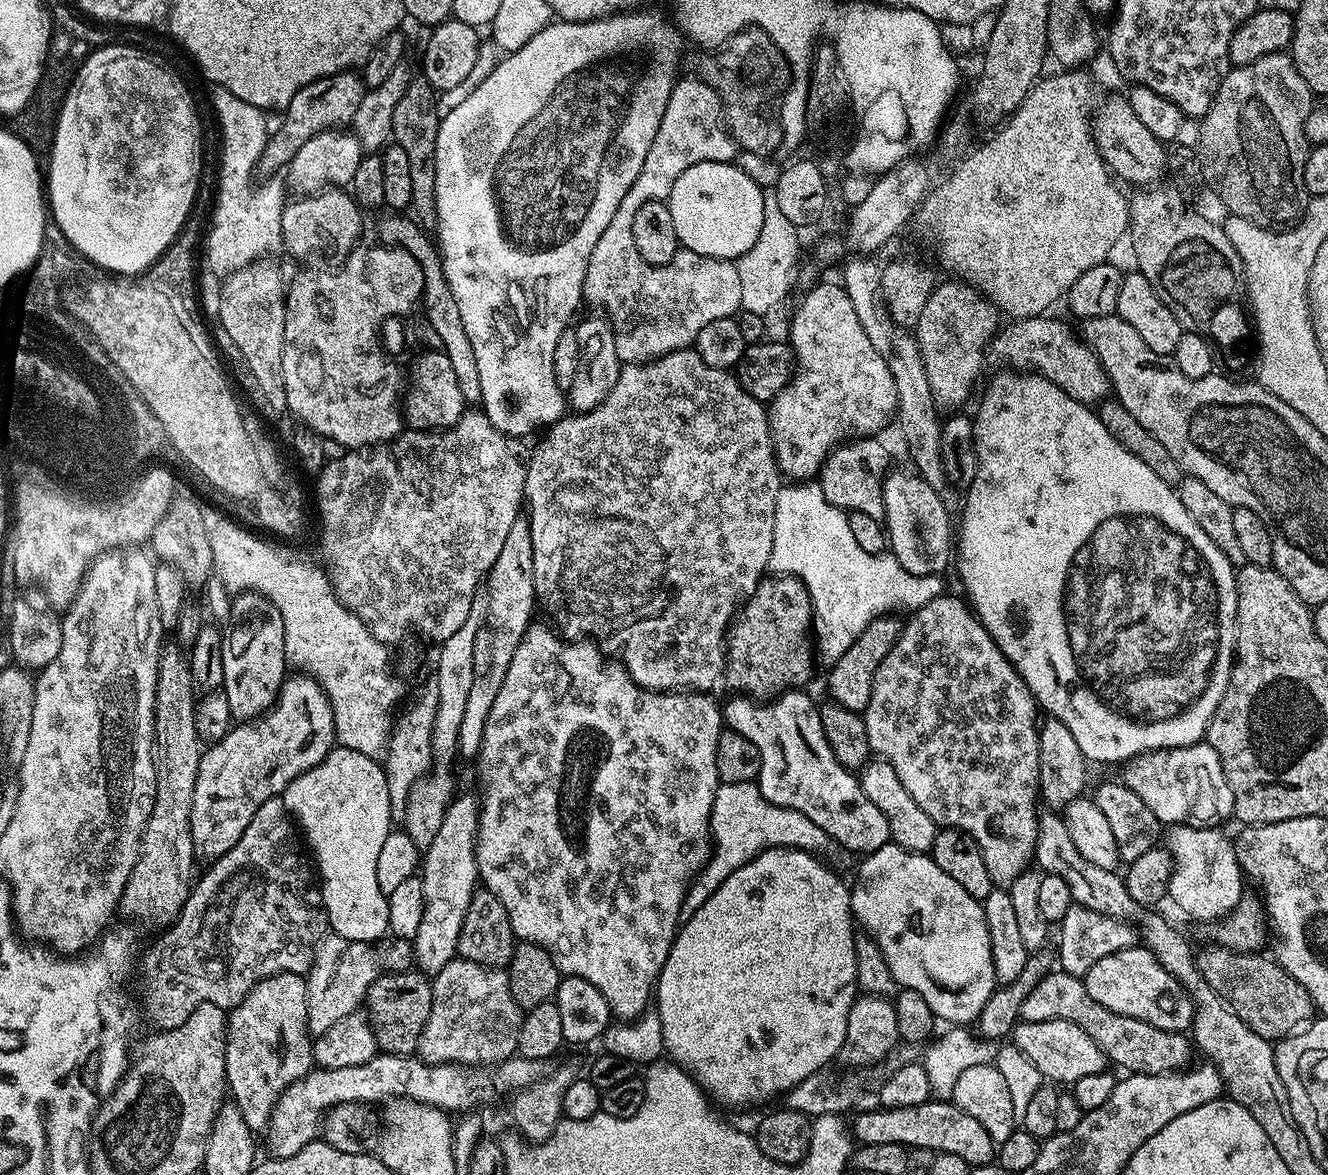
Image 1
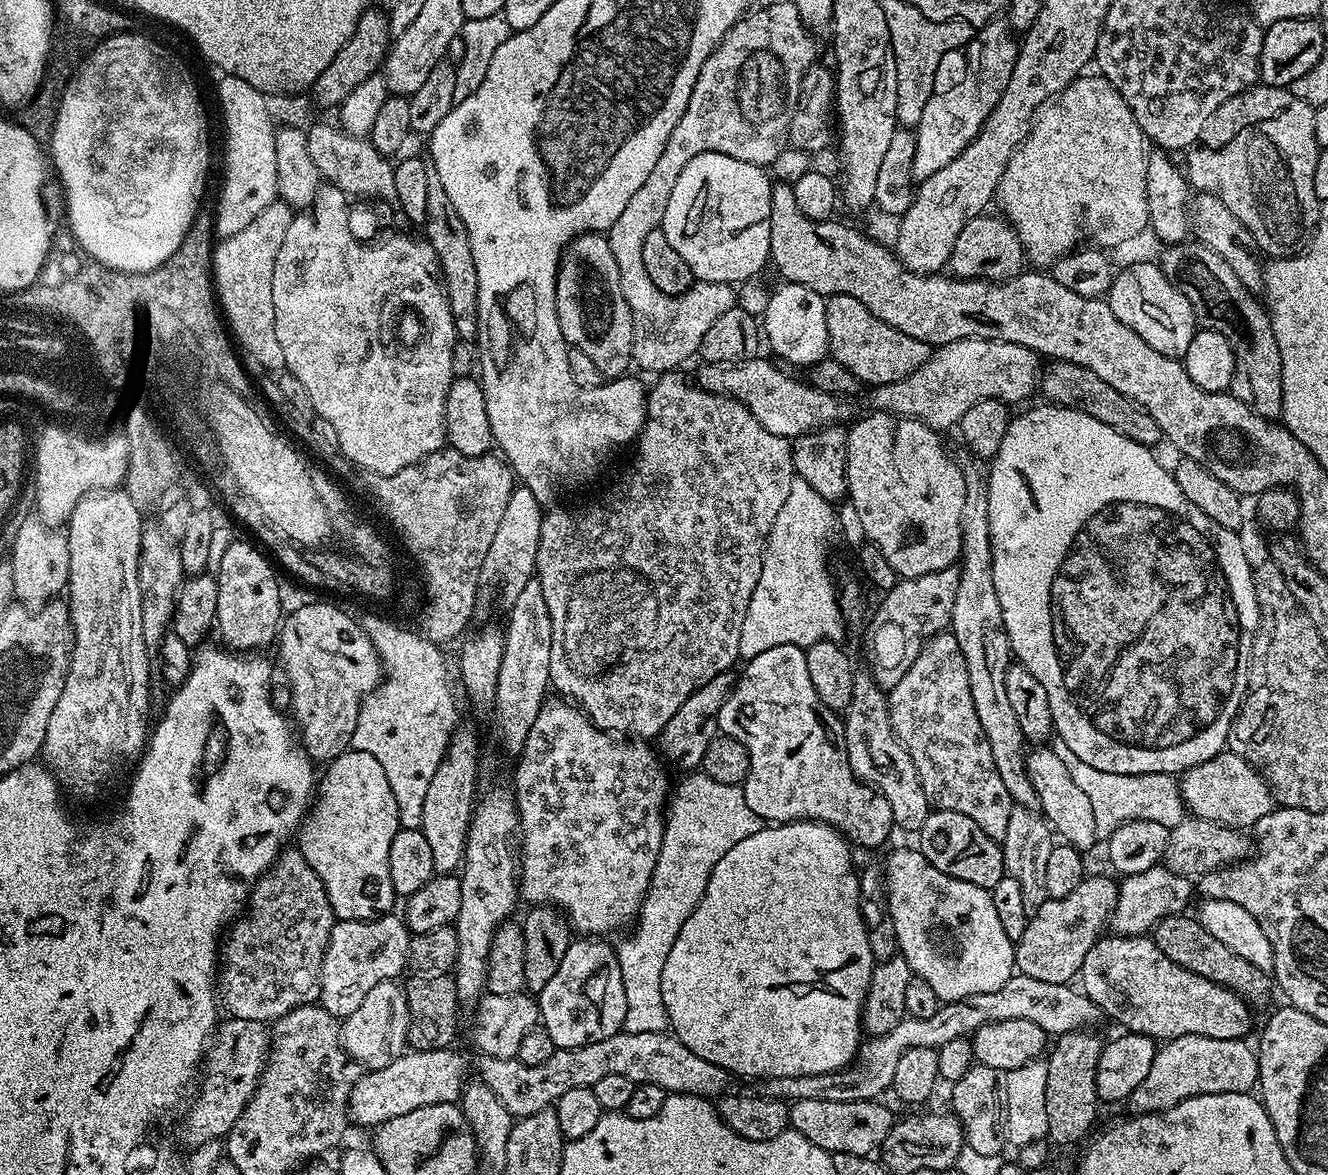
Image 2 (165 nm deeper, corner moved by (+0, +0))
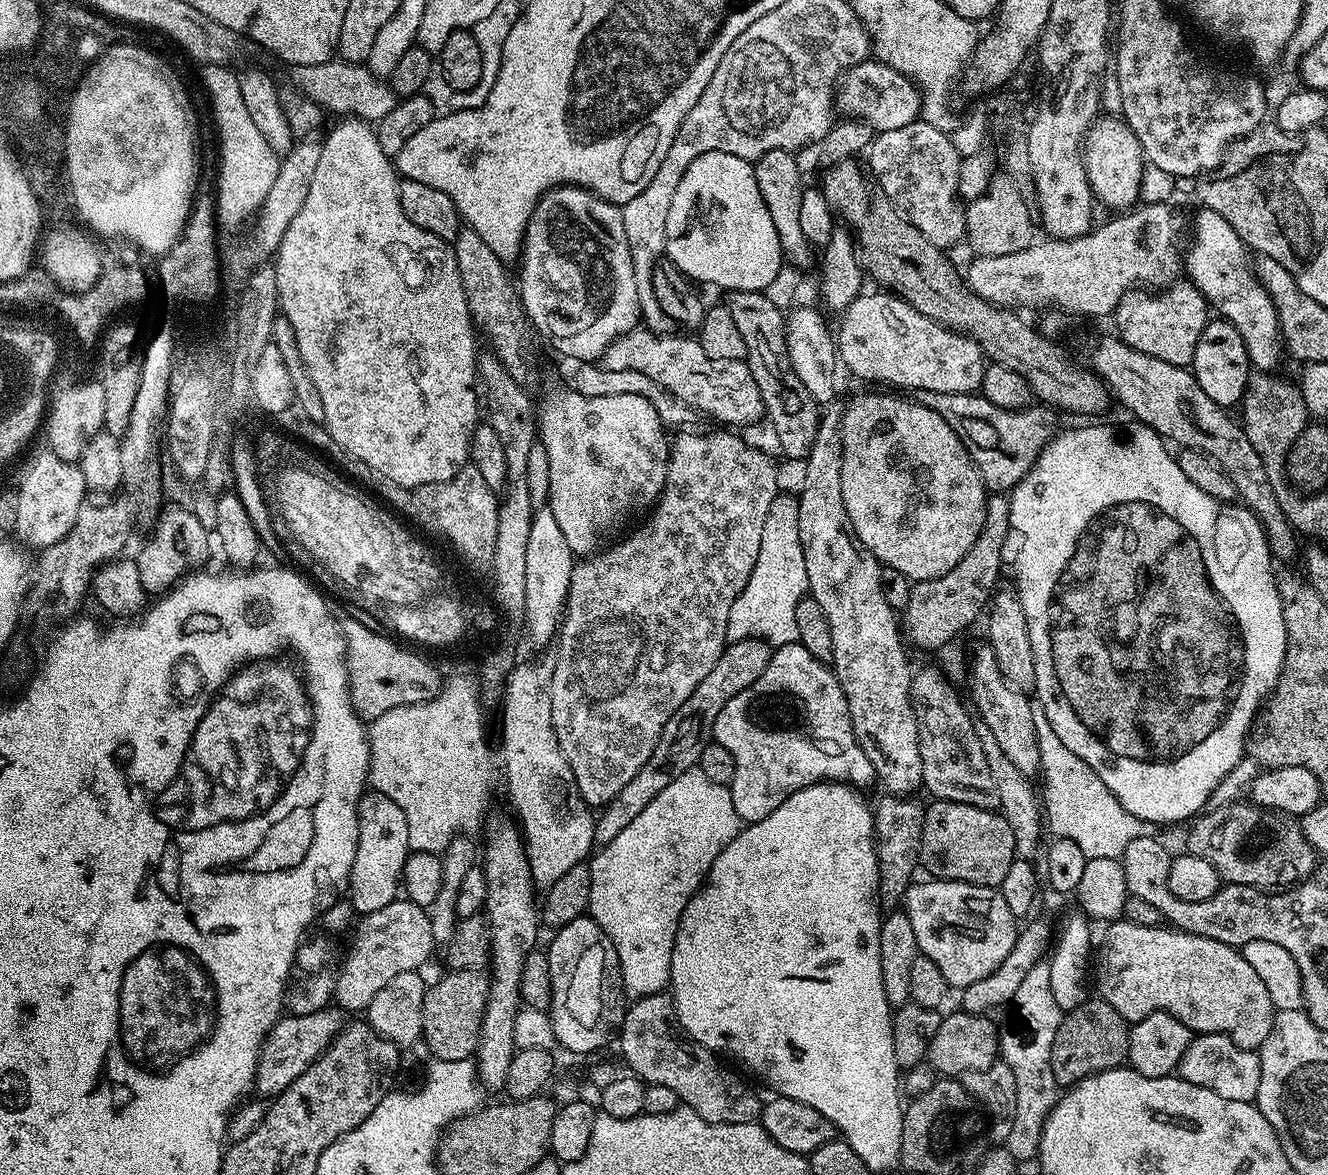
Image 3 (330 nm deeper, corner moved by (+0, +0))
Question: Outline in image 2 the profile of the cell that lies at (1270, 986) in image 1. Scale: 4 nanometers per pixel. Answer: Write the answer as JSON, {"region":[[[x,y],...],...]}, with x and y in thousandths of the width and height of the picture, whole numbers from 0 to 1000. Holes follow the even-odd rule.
{"region":[[[889,778],[880,780],[869,791],[869,799],[872,809],[881,815],[887,822],[896,826],[896,829],[902,829],[905,832],[911,832],[917,839],[925,841],[929,846],[936,849],[941,856],[952,854],[958,844],[958,831],[954,827],[947,826],[938,815],[932,815],[926,805],[920,805],[908,788],[905,788],[900,779]]]}

